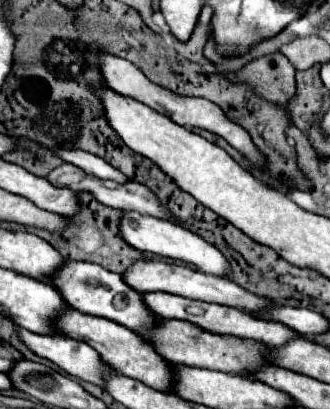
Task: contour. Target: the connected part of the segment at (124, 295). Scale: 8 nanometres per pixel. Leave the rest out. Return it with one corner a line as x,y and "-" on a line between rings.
66,259
50,277
46,277
46,281
60,291
62,299
70,307
76,307
78,311
84,311
88,315
110,319
132,331
144,331
144,327
152,327
152,323
156,321
156,317
152,317
152,315
148,315
148,311
144,311
144,303
140,303
140,293
132,291
120,279
120,275
116,275
96,263

